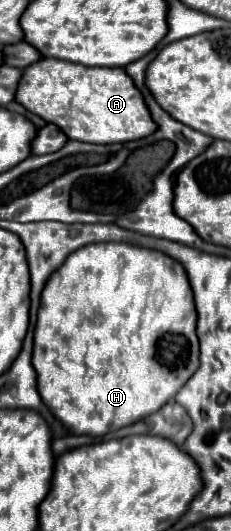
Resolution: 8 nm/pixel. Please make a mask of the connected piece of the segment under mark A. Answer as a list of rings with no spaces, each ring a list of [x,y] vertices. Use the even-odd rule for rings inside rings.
[[[44,57],[22,69],[16,101],[46,123],[60,127],[64,135],[74,141],[124,143],[142,139],[156,127],[142,103],[140,91],[120,67],[84,67]]]

